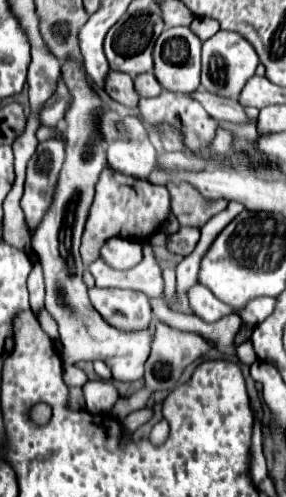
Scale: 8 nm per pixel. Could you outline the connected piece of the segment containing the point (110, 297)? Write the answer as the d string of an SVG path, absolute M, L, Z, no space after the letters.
M91 288L91 304L95 310L111 322L111 326L121 326L121 330L145 330L151 326L153 312L149 298L137 290L117 290L117 288Z

